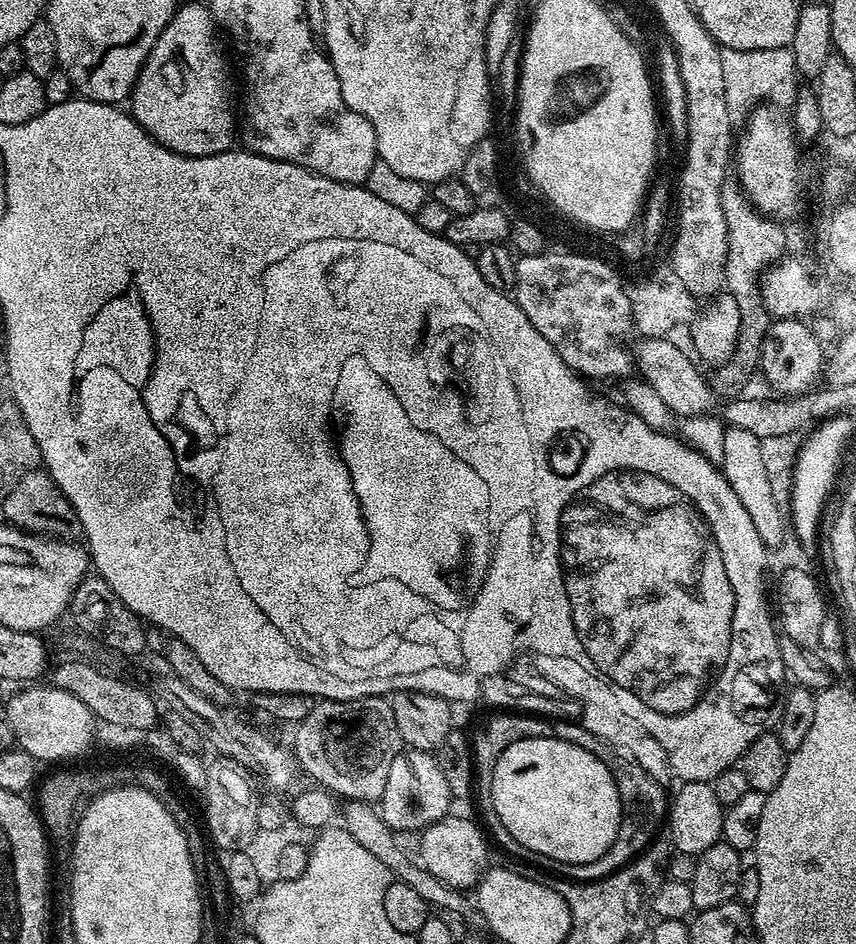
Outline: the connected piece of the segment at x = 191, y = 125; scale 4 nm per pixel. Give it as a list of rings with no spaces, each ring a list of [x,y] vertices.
[[[181,3],[132,88],[130,115],[159,144],[183,156],[227,152],[238,136],[238,96],[232,93],[232,72],[216,32],[218,25],[203,3]]]

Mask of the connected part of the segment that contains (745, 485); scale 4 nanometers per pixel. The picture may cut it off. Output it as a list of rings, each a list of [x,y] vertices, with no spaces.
[[[743,432],[738,438],[728,436],[724,444],[726,458],[722,465],[724,477],[730,482],[734,494],[738,494],[738,502],[746,506],[746,514],[750,514],[750,522],[754,522],[754,530],[758,530],[758,538],[762,538],[765,546],[780,544],[786,532],[786,512],[780,509],[776,501],[776,492],[772,489],[772,480],[768,477],[768,464],[764,461],[765,445],[758,437]]]

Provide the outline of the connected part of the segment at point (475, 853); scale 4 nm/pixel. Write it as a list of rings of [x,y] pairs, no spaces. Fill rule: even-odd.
[[[451,814],[444,816],[441,820],[434,822],[429,828],[425,828],[419,833],[419,863],[434,878],[440,879],[441,882],[448,884],[451,888],[461,890],[475,889],[490,864],[490,861],[488,861],[489,841],[486,836],[486,841],[484,841],[483,835],[485,836],[485,833],[475,819],[467,820]]]

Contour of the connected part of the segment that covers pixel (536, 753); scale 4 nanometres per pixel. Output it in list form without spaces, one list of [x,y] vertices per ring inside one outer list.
[[[554,735],[535,736],[529,740],[519,740],[500,755],[492,771],[492,805],[502,822],[502,826],[506,826],[509,834],[524,849],[538,853],[544,860],[557,860],[563,864],[589,864],[594,862],[594,858],[602,858],[602,854],[606,854],[606,850],[614,842],[620,825],[620,798],[618,787],[615,786],[615,778],[612,776],[612,768],[582,746],[574,746],[565,740],[558,740]]]

